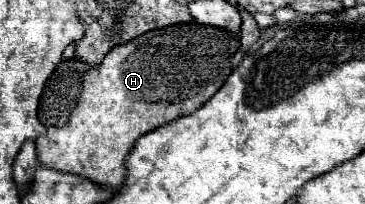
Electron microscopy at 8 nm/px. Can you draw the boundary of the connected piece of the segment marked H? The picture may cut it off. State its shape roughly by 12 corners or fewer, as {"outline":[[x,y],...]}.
{"outline":[[189,22],[63,60],[39,162],[107,188],[201,108],[239,36]]}

